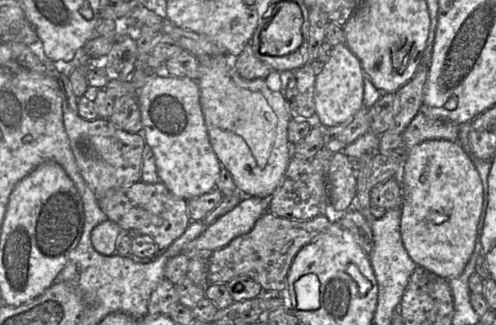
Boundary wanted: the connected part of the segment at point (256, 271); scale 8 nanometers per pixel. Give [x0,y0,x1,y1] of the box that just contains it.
[207,211,331,293]

